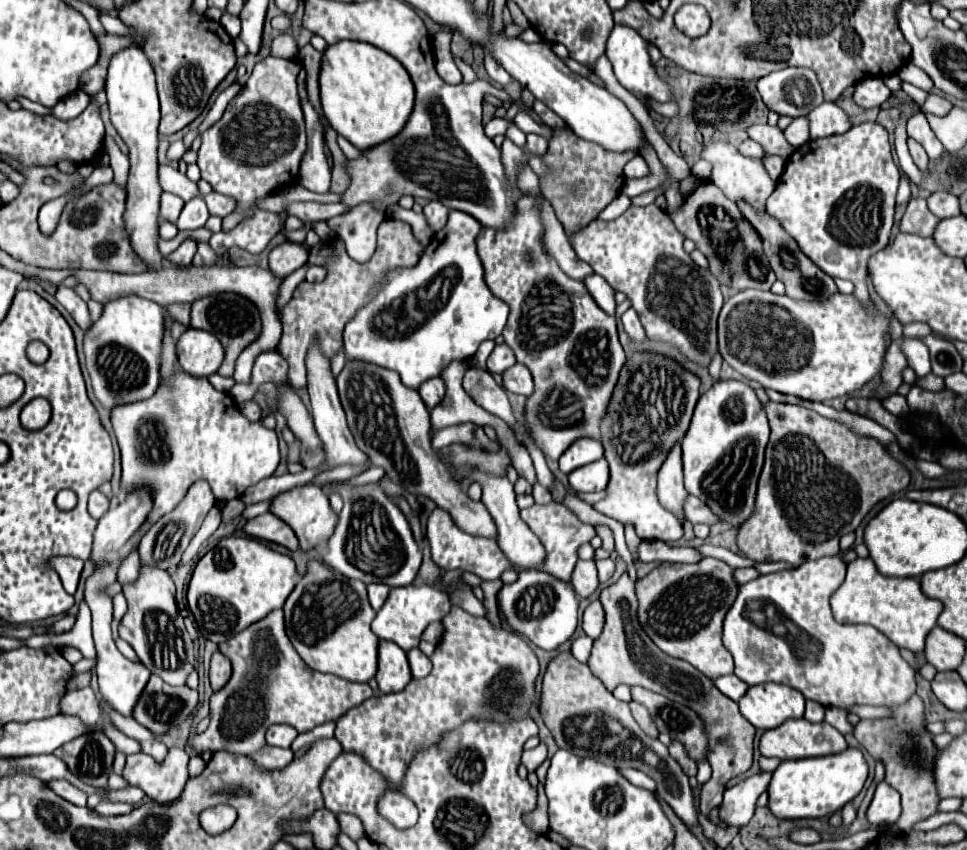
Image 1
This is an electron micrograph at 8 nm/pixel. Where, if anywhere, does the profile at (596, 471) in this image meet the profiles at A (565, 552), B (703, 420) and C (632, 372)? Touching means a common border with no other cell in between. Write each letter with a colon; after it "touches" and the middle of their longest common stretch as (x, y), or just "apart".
A: apart
B: apart
C: touches (608, 472)

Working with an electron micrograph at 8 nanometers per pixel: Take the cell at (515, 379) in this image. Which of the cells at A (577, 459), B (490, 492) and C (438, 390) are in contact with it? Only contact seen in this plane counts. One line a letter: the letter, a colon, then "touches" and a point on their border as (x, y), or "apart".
A: apart
B: apart
C: apart

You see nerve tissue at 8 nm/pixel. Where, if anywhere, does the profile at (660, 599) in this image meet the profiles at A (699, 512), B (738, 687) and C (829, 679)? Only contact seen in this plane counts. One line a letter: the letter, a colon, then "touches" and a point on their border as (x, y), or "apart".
A: apart
B: touches (723, 674)
C: touches (722, 632)

